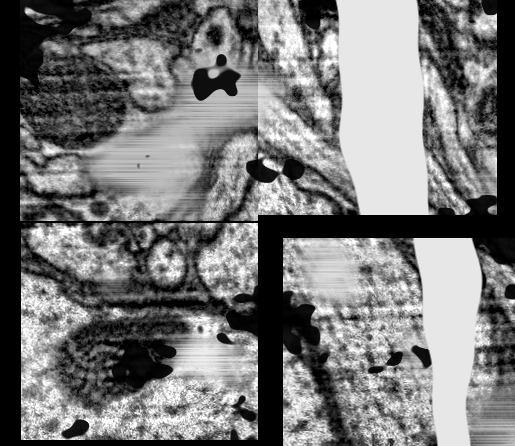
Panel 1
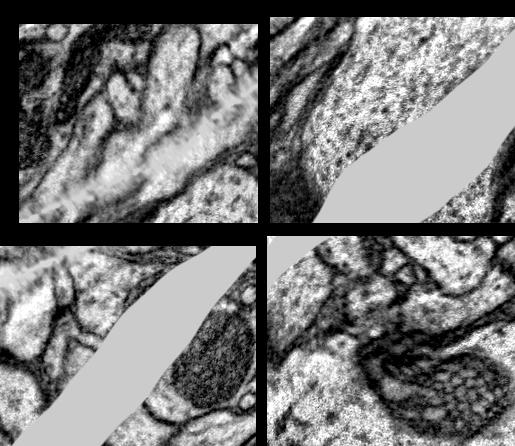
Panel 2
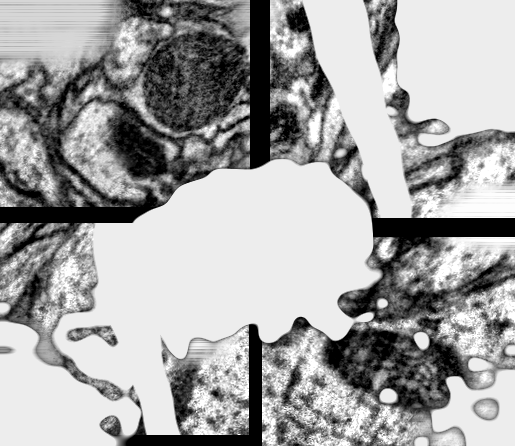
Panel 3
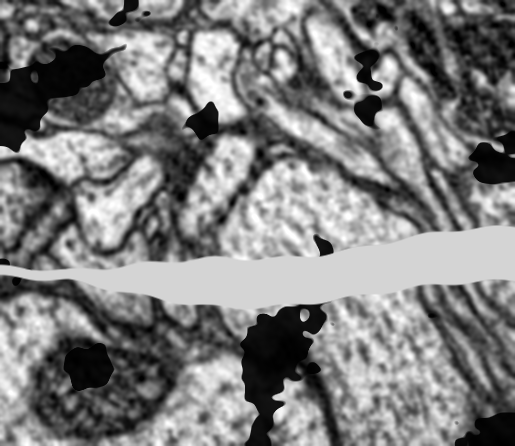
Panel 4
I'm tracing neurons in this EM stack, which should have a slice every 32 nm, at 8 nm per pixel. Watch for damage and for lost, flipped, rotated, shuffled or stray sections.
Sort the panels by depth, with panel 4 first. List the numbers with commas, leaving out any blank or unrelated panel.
4, 2, 1, 3

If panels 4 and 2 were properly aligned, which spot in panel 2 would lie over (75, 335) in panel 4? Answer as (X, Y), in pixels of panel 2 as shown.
(480, 353)

